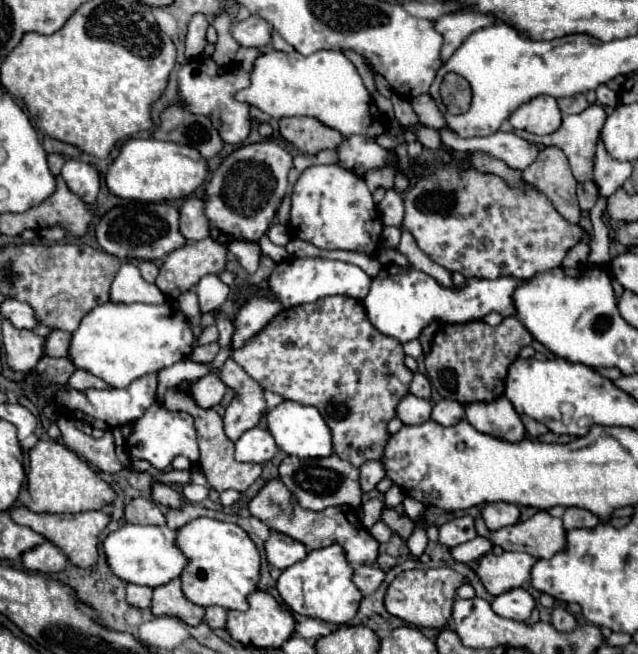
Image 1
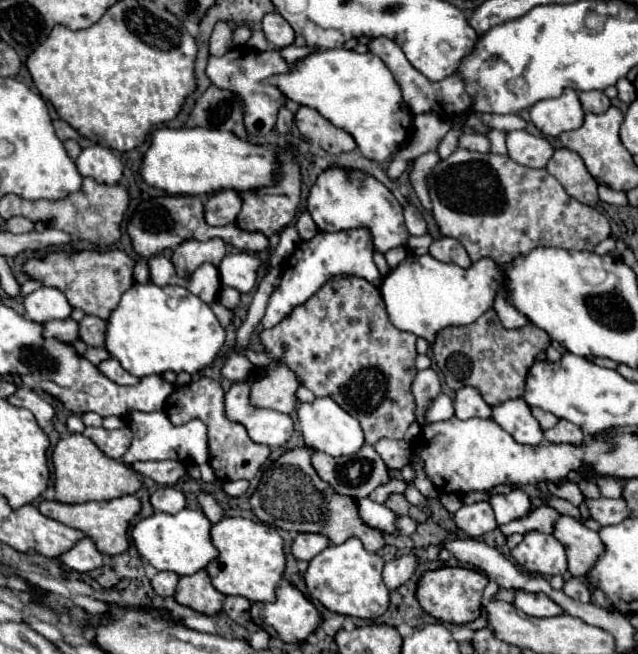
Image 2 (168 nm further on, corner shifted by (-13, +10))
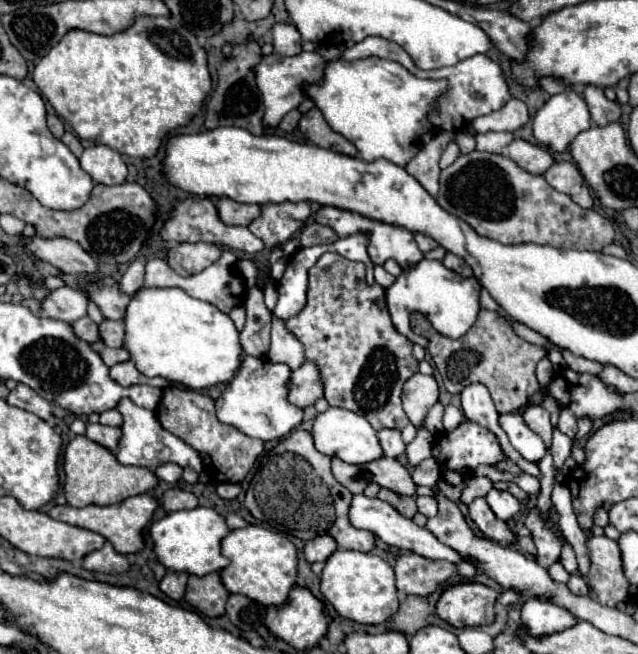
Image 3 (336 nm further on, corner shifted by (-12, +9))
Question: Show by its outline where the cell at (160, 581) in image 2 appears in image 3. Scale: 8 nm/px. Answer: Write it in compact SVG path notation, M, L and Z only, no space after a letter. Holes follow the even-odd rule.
M169 571L169 573L163 577L163 581L159 583L159 587L161 587L161 591L163 591L167 597L171 597L171 599L175 599L175 601L179 601L179 599L185 595L187 579L189 579L189 573Z

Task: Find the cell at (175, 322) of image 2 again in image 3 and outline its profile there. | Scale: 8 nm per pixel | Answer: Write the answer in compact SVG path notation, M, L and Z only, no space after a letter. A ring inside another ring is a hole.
M175 287L139 289L135 293L125 317L125 349L143 375L165 377L189 389L229 383L243 361L239 331L231 317Z

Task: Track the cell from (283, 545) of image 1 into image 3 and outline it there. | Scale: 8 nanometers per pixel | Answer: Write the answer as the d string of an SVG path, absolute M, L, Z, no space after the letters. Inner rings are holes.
M319 535L319 537L305 543L305 557L307 557L309 563L327 561L333 555L335 549L337 549L337 543L333 541L333 537Z

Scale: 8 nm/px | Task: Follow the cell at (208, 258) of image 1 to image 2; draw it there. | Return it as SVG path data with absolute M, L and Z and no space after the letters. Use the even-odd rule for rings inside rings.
M212 238L206 242L186 240L174 250L172 264L180 278L190 278L198 266L202 264L218 266L224 256L226 256L226 244L220 238Z

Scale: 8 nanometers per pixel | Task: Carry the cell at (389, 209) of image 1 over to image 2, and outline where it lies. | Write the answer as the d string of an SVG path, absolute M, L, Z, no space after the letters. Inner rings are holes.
M406 202L406 204L402 206L402 210L404 210L404 220L406 220L408 232L414 234L414 236L426 234L426 222L424 222L422 214L418 212L418 208L416 208L412 202Z

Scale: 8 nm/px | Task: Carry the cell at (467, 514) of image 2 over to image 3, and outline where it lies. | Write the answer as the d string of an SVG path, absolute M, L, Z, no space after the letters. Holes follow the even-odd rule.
M477 497L471 501L469 505L469 515L475 523L475 527L489 539L501 543L501 545L511 545L517 541L517 535L509 529L509 525L505 521L501 521L491 507L487 505L485 497Z

